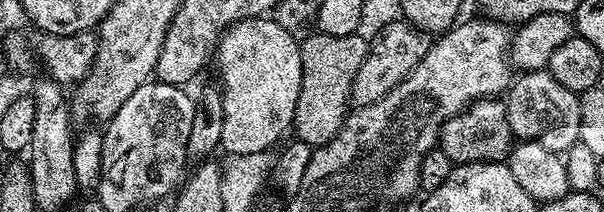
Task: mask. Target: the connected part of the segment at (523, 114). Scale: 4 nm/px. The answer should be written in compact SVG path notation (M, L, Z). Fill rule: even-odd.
M547 69L529 70L519 75L520 79L513 81L506 91L506 105L508 108L508 119L512 129L513 139L522 142L537 142L542 148L550 148L550 152L563 155L580 141L580 99L570 88L558 84L554 76Z

